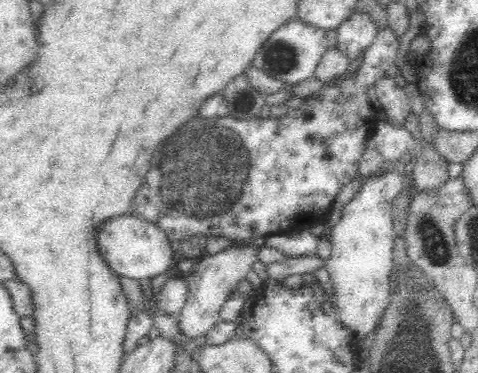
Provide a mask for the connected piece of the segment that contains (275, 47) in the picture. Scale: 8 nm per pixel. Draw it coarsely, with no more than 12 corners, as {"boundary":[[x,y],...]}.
{"boundary":[[293,18],[253,64],[290,88],[315,75],[332,47],[322,28]]}

